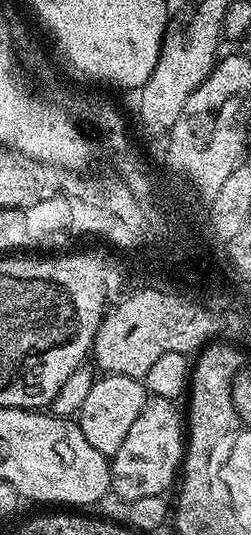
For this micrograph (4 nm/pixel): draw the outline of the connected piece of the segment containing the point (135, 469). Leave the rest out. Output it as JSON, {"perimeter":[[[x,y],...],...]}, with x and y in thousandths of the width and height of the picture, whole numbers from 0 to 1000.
{"perimeter":[[[594,742],[586,755],[550,770],[550,785],[518,800],[502,822],[486,822],[470,845],[442,850],[450,925],[466,923],[494,942],[582,927],[637,927],[689,914],[737,850],[741,789],[697,750],[677,744]]]}

